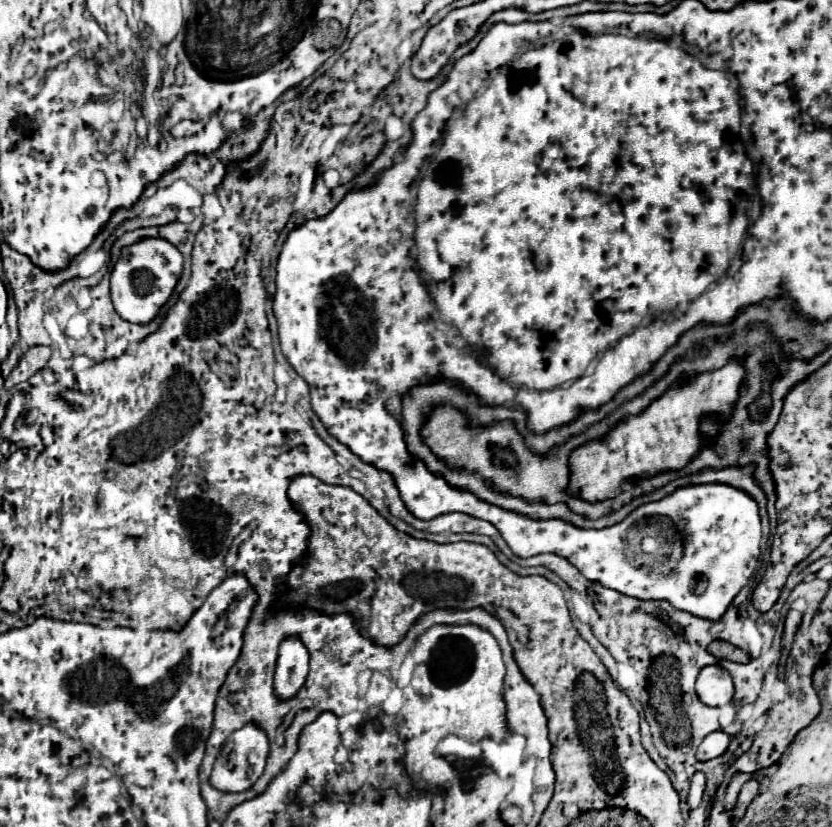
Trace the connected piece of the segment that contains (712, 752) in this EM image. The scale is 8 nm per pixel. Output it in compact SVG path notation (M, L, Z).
M713 731L701 741L701 745L697 749L697 759L699 761L715 759L715 757L723 755L727 751L727 747L729 747L729 735L723 731Z

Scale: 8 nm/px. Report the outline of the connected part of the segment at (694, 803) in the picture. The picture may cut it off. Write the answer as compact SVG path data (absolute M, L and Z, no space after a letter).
M695 773L691 779L691 789L689 789L689 797L687 797L687 805L689 809L697 809L701 803L705 791L705 775L703 773Z

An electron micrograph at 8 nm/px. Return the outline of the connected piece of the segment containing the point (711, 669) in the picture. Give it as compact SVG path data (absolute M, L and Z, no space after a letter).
M719 665L705 667L697 677L697 695L709 707L721 707L733 699L733 681L727 669Z

